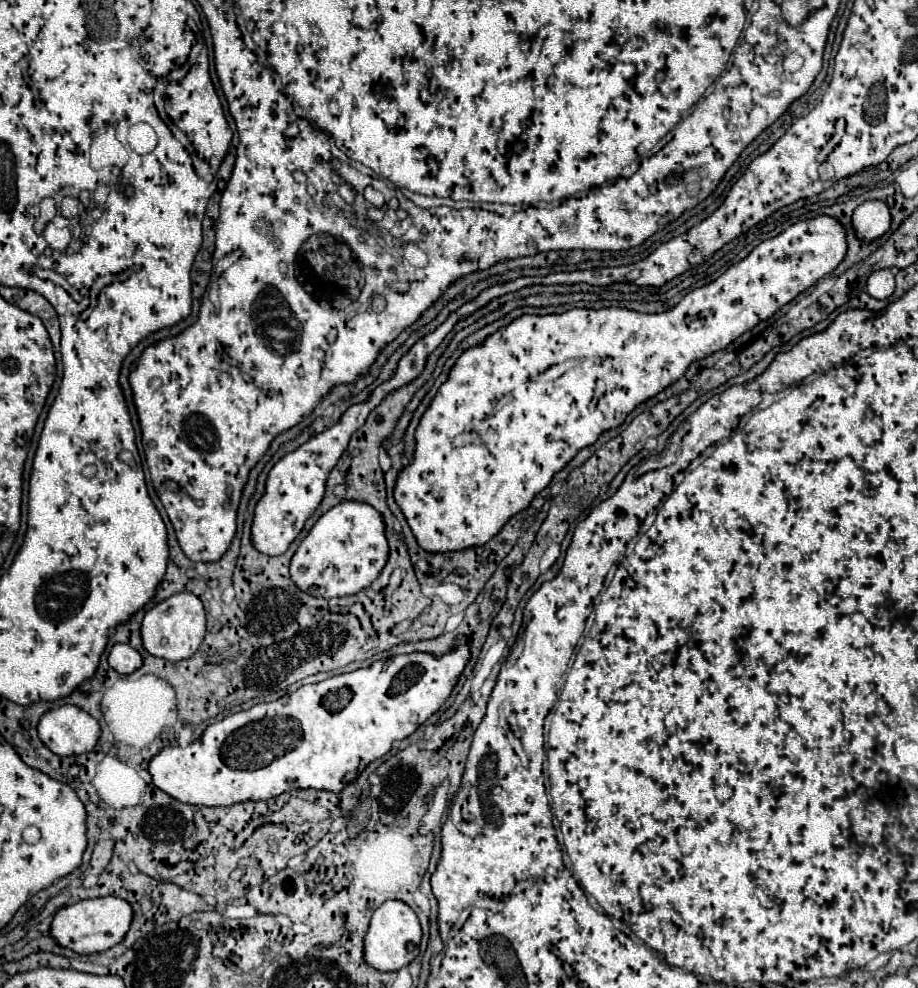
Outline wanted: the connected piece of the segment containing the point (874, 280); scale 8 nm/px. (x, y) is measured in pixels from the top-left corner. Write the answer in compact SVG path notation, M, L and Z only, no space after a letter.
M879 270L879 272L873 272L869 278L867 278L867 286L865 286L867 294L877 298L877 300L885 300L893 294L895 290L895 276L891 270Z

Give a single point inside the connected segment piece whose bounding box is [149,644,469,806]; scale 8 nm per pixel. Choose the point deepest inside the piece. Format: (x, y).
(311, 739)

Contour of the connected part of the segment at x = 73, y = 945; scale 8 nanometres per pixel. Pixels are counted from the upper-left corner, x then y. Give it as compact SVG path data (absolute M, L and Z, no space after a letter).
M105 896L105 898L95 898L95 900L81 900L77 904L57 910L51 922L51 936L55 938L59 946L69 948L81 956L105 952L123 940L123 936L129 930L131 918L133 918L131 906L121 898Z

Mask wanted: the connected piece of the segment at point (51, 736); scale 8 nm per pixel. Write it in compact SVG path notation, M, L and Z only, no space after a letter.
M61 706L41 716L37 726L41 742L57 756L91 752L101 736L99 722L77 706Z

